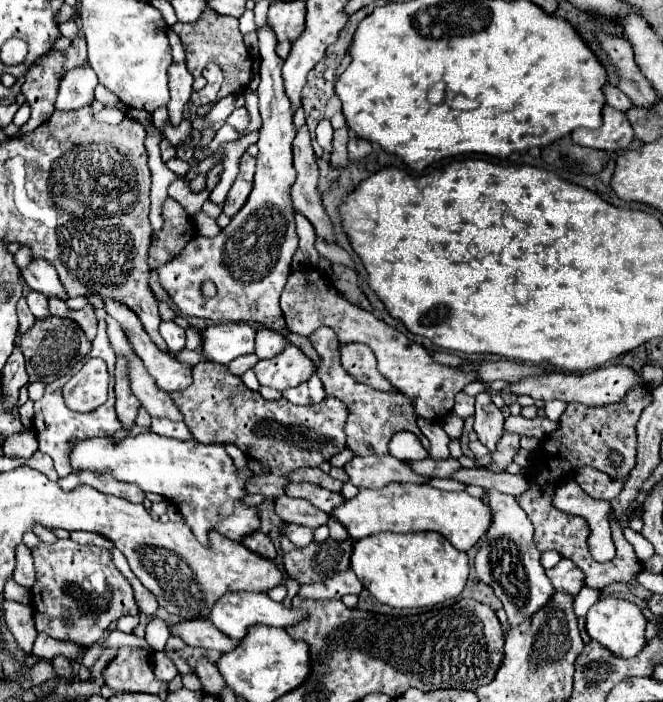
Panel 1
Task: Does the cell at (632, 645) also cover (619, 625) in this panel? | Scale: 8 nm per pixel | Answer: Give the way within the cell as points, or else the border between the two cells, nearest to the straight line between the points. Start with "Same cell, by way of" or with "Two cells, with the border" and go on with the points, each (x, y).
Same cell, by way of (627, 633)

